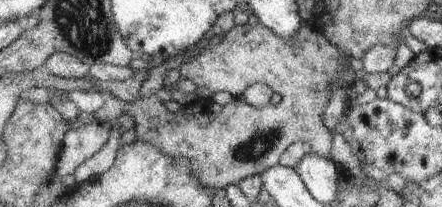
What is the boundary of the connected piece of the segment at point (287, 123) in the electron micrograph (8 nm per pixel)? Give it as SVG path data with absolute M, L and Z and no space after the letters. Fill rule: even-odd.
M313 20L308 22L303 22L303 25L299 27L299 31L297 31L297 35L295 35L295 39L293 39L293 43L289 45L285 39L279 39L279 36L275 35L273 31L270 31L269 28L264 27L262 24L258 24L253 27L253 25L245 24L245 25L237 25L232 31L229 31L227 34L222 36L223 40L221 43L217 44L215 47L211 49L205 50L201 55L195 58L189 59L190 61L185 61L179 67L181 76L185 79L189 79L195 83L198 88L209 89L212 93L217 92L227 92L230 93L234 98L236 98L231 103L221 106L215 103L212 98L210 99L198 99L196 102L192 102L186 106L181 106L179 113L170 113L165 107L163 103L149 103L149 97L143 97L143 99L131 101L130 103L125 103L125 101L121 101L121 99L117 99L117 97L106 97L106 103L103 108L99 109L94 116L100 122L109 122L111 123L114 118L120 117L122 114L128 114L129 116L135 119L135 130L137 134L137 141L145 141L145 143L151 143L155 149L159 149L163 155L167 155L167 157L171 157L171 159L189 159L191 161L191 173L195 175L195 179L197 179L197 183L201 185L201 187L205 187L205 189L213 190L214 188L220 188L221 190L225 190L229 185L238 185L245 177L249 177L249 175L263 174L267 169L270 169L273 166L277 166L279 164L279 159L283 154L283 151L287 150L287 147L290 147L292 144L296 142L307 143L311 149L313 149L313 154L321 157L323 159L327 159L327 161L333 162L331 159L331 147L333 147L332 134L323 126L322 116L325 112L325 107L327 107L327 101L331 99L331 83L335 83L335 85L343 85L343 87L351 88L354 83L357 81L356 73L351 70L347 71L347 67L349 65L345 65L345 57L343 57L343 53L333 44L329 43L322 33L316 28ZM255 83L265 83L268 87L273 89L273 92L279 93L281 95L281 102L272 106L268 104L266 107L257 110L257 107L252 107L248 105L243 99L243 93L245 93L245 89L254 85Z

